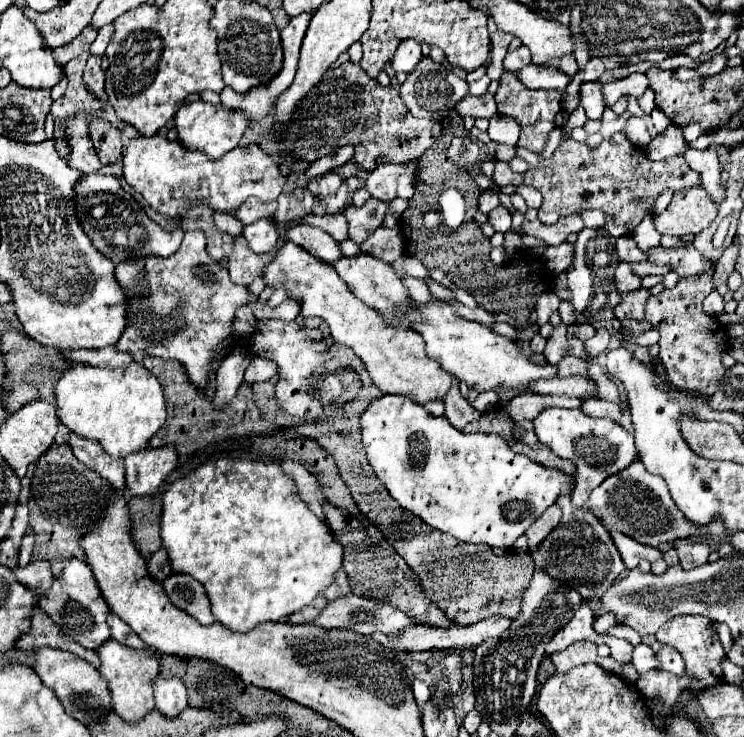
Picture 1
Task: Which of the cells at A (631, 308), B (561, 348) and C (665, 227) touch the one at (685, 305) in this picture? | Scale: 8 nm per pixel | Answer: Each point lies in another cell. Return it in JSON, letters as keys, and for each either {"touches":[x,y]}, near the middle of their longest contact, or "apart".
{"A":{"touches":[644,307]},"B":"apart","C":"apart"}

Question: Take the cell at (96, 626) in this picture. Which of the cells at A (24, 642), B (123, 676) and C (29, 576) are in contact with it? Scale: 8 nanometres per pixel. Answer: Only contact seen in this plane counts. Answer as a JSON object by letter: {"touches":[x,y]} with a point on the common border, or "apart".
{"A":{"touches":[63,631]},"B":{"touches":[103,643]},"C":{"touches":[49,587]}}

